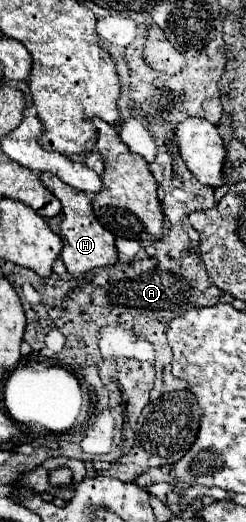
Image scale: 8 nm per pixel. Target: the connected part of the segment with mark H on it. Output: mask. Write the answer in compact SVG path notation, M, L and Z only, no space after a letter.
M39 173L41 183L61 201L61 213L55 215L53 219L47 219L47 225L61 237L63 241L63 249L61 249L61 259L67 267L67 271L73 277L79 277L83 273L87 273L89 269L95 267L107 267L107 265L115 265L117 261L117 249L115 249L115 237L113 233L109 233L107 229L103 229L99 225L99 221L93 215L93 207L91 207L91 199L61 183L61 179L55 179L55 175L47 175L47 173Z

